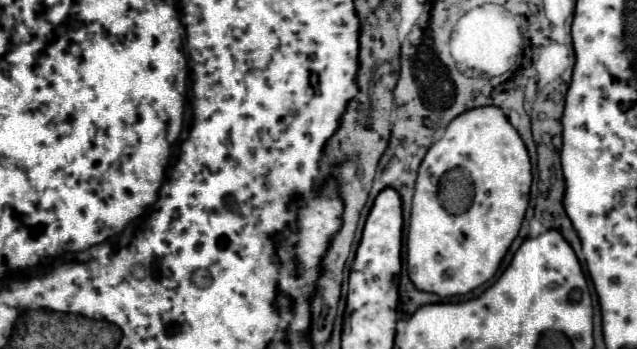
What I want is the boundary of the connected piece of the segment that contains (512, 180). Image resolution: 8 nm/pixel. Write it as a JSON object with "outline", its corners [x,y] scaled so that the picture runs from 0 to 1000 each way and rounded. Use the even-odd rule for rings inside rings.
{"outline":[[[754,307],[719,330],[669,438],[647,570],[641,708],[641,794],[653,828],[691,851],[732,845],[776,794],[788,736],[816,662],[829,593],[835,473],[823,404],[782,307]],[[710,490],[710,519],[700,501]]]}

